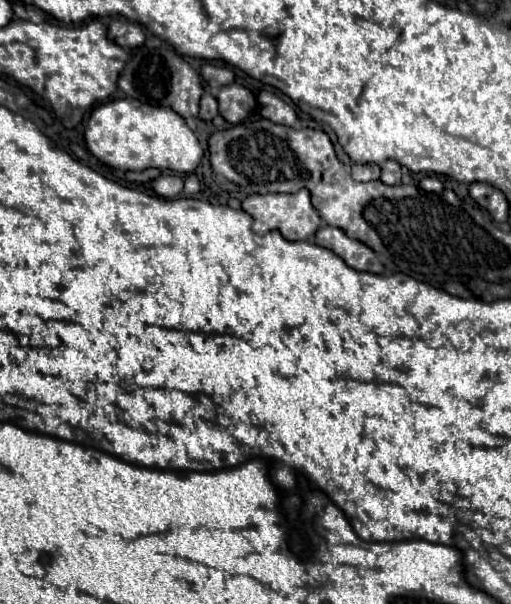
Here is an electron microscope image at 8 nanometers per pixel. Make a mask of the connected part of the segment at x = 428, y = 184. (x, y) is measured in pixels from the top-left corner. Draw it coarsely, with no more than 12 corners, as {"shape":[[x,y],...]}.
{"shape":[[422,177],[418,185],[424,191],[444,189],[438,177]]}

